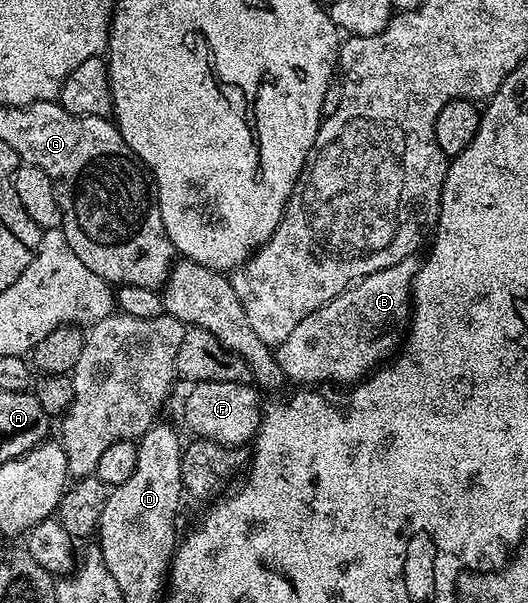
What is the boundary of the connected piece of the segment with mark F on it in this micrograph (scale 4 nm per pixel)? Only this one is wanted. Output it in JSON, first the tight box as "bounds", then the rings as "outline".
{"bounds":[183,380,263,447],"outline":[[[202,380],[190,388],[192,390],[185,400],[183,416],[196,437],[228,447],[242,447],[254,439],[263,410],[261,404],[259,408],[260,393],[250,383]]]}

